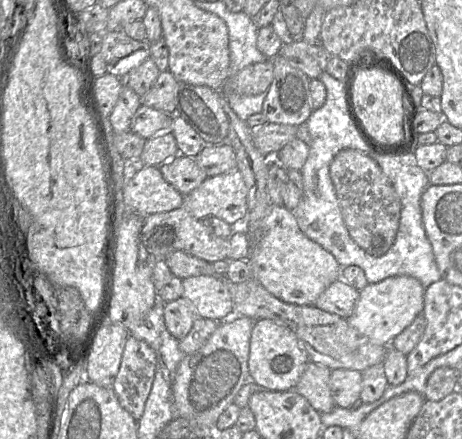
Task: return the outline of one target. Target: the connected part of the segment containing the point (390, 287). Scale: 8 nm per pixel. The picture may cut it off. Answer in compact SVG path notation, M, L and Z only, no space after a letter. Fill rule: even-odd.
M408 275L388 277L374 284L367 284L359 291L359 298L348 323L372 342L390 346L392 339L409 326L423 312L425 288L421 282Z

